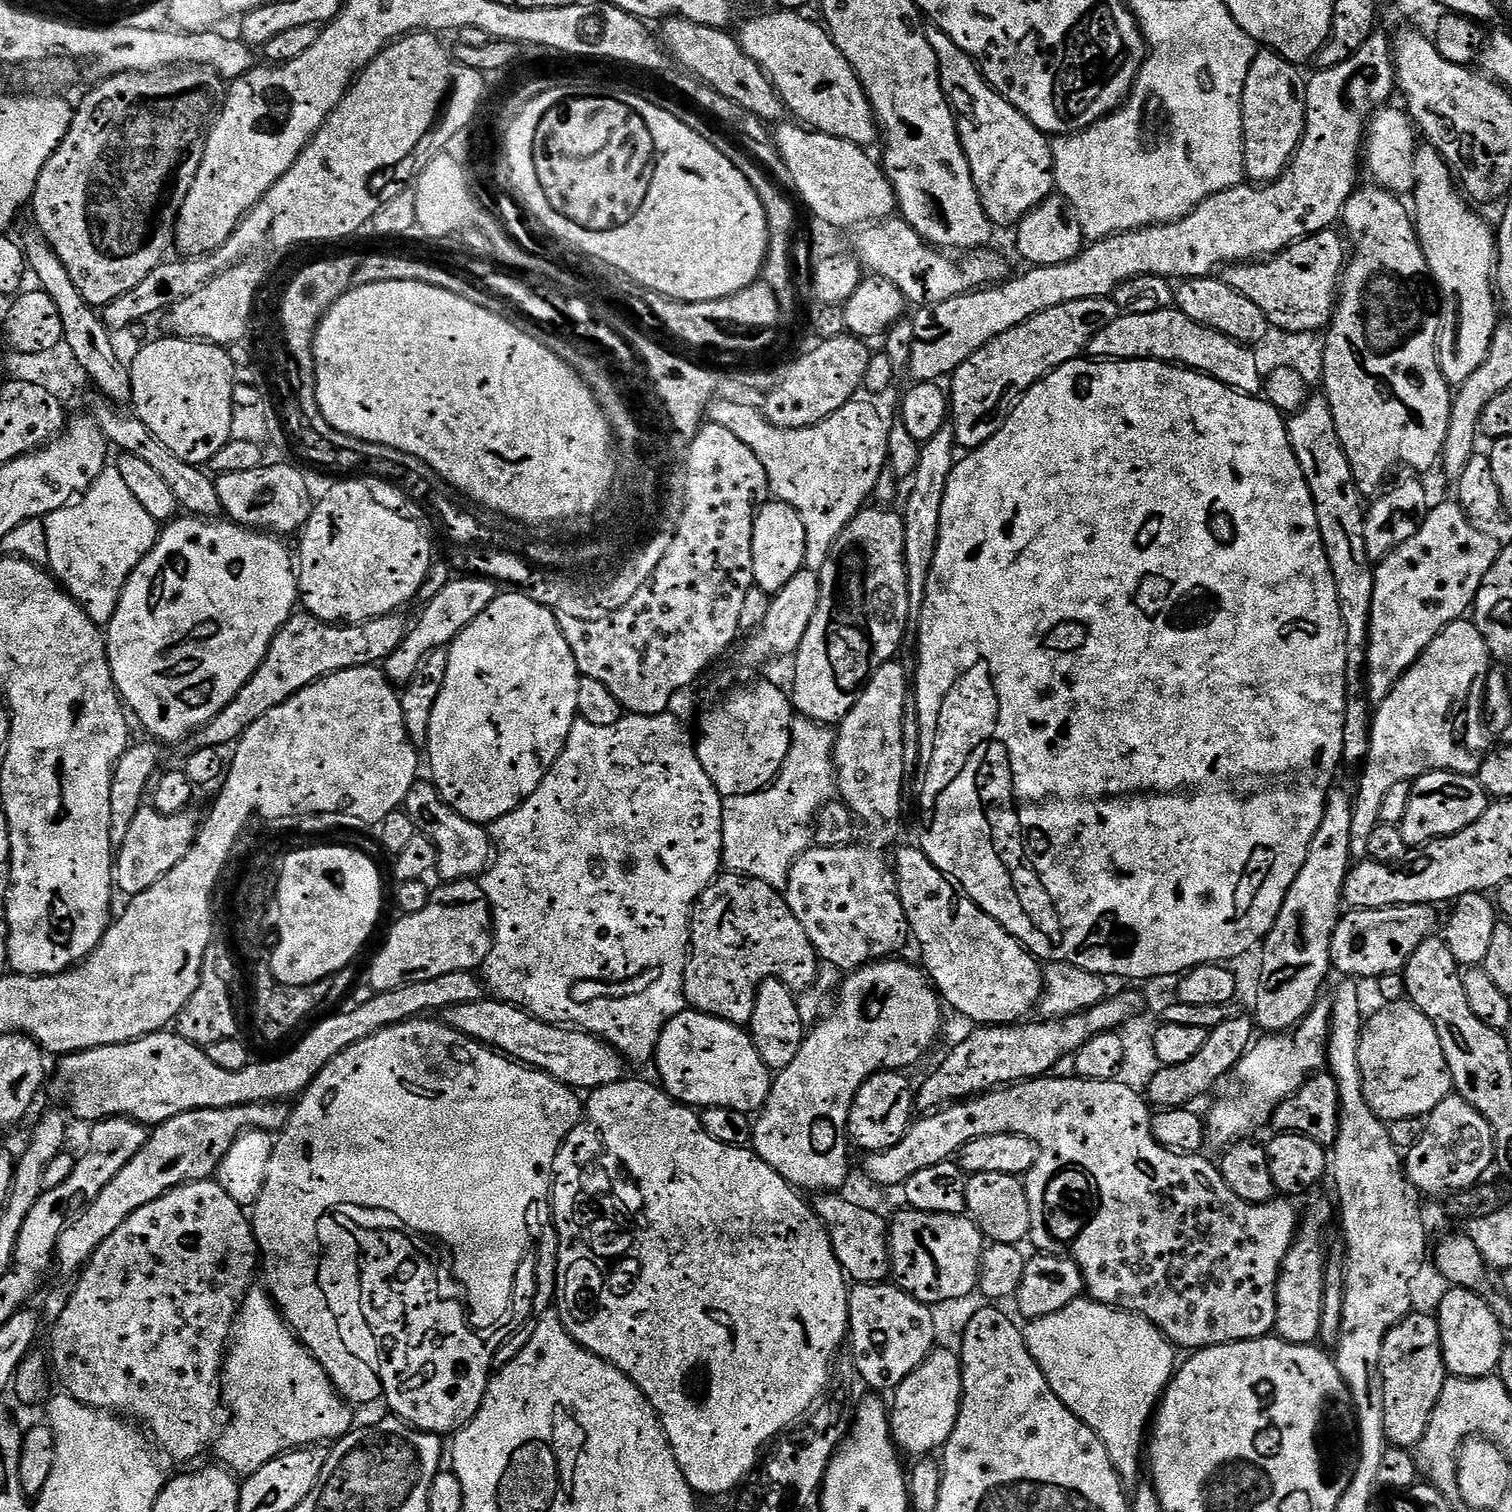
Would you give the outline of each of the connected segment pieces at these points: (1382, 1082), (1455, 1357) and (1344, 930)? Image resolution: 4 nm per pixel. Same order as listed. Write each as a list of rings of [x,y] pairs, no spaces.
[[[1388,1002],[1377,1010],[1373,1016],[1367,1017],[1360,1035],[1358,1046],[1358,1066],[1362,1070],[1362,1086],[1366,1094],[1366,1102],[1370,1102],[1370,1110],[1380,1120],[1391,1122],[1398,1118],[1424,1118],[1442,1102],[1452,1091],[1452,1075],[1448,1072],[1448,1063],[1442,1054],[1442,1042],[1438,1042],[1438,1034],[1434,1026],[1410,1002]]]
[[[1449,1287],[1440,1308],[1434,1313],[1440,1324],[1440,1345],[1444,1367],[1453,1377],[1462,1380],[1477,1380],[1493,1375],[1506,1347],[1506,1331],[1494,1316],[1489,1301],[1479,1291]]]
[[[1403,904],[1393,908],[1362,908],[1345,911],[1332,935],[1332,968],[1340,971],[1339,975],[1344,978],[1361,978],[1360,976],[1379,978],[1389,976],[1392,972],[1403,973],[1414,950],[1418,950],[1418,946],[1422,946],[1422,942],[1437,931],[1436,912],[1437,909],[1431,904]]]

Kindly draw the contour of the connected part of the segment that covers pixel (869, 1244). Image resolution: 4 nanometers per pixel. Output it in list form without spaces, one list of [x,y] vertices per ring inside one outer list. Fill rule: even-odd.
[[[820,1194],[815,1197],[814,1211],[824,1222],[834,1254],[844,1268],[844,1275],[853,1285],[882,1284],[889,1279],[892,1270],[892,1255],[888,1249],[890,1224],[876,1212],[843,1200],[840,1194]]]

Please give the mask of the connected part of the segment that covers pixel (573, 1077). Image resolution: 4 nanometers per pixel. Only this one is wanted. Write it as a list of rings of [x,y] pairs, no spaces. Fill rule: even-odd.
[[[485,998],[478,1002],[466,1002],[466,1006],[446,1008],[442,1020],[454,1030],[474,1038],[479,1044],[517,1060],[519,1064],[527,1064],[529,1068],[550,1074],[573,1090],[610,1086],[626,1076],[624,1057],[605,1040],[599,1040],[589,1032],[581,1032],[579,1028],[547,1024],[545,1020],[530,1015],[524,1008],[505,1004],[503,1000]]]

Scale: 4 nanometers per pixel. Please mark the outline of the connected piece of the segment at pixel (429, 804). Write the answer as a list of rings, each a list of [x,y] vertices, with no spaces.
[[[416,783],[405,798],[402,808],[414,822],[417,833],[430,838],[430,842],[434,842],[440,852],[438,876],[441,876],[441,881],[476,880],[488,871],[494,859],[494,841],[489,829],[483,824],[475,824],[462,818],[458,810],[454,810],[440,797],[435,784]]]

